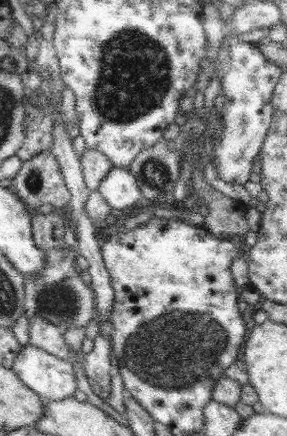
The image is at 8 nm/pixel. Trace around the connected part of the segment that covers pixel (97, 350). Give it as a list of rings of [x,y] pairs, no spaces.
[[[97,335],[94,340],[93,350],[84,354],[85,375],[95,392],[104,401],[109,401],[111,393],[111,343],[106,335]]]

